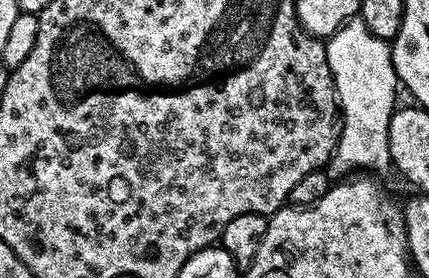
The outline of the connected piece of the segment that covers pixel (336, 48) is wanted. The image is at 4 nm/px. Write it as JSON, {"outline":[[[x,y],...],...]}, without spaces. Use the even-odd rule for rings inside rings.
{"outline":[[[356,16],[345,22],[334,35],[327,37],[326,47],[342,117],[340,137],[326,171],[329,177],[344,178],[355,168],[373,168],[376,172],[384,167],[387,169],[392,163],[388,137],[390,118],[398,107],[398,81],[389,41],[370,34],[365,23]]]}

